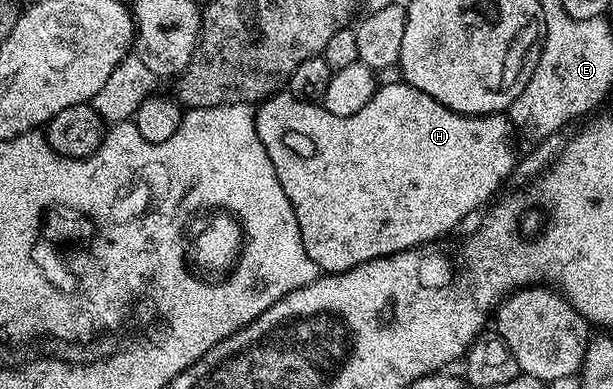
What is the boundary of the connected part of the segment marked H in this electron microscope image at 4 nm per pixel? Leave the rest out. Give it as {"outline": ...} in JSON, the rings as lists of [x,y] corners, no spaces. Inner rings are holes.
{"outline":[[[397,82],[393,88],[381,87],[358,114],[352,114],[350,117],[338,117],[338,115],[328,112],[319,103],[293,96],[287,90],[281,90],[274,93],[273,96],[269,96],[255,109],[255,113],[258,138],[266,146],[266,152],[270,154],[270,162],[278,174],[278,182],[282,182],[282,190],[286,190],[286,198],[290,198],[290,202],[294,206],[294,214],[298,218],[298,230],[302,234],[306,254],[316,263],[317,269],[324,274],[348,272],[354,266],[377,260],[383,256],[393,256],[411,248],[431,245],[439,236],[454,231],[471,212],[478,211],[484,203],[487,205],[493,199],[491,196],[499,190],[500,183],[507,176],[509,179],[513,175],[518,163],[518,151],[516,152],[515,146],[512,145],[514,129],[512,121],[508,119],[507,115],[467,116],[458,114],[454,110],[442,106],[442,102],[430,98],[430,94],[412,88],[403,82]]]}

